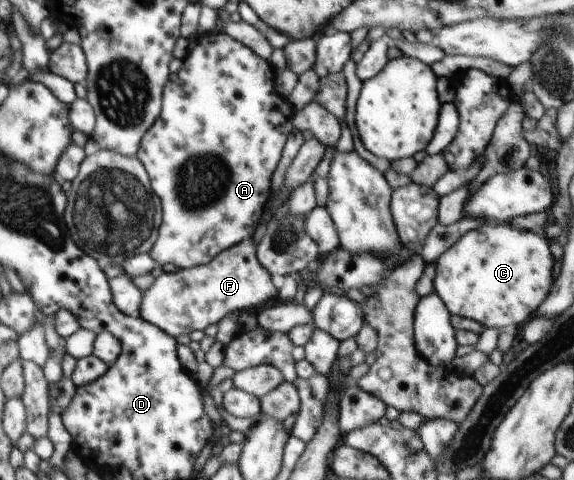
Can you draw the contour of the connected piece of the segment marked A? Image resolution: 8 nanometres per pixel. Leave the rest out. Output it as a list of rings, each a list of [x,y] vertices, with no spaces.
[[[212,32],[197,36],[196,42],[192,44],[188,54],[183,59],[183,65],[176,73],[169,75],[167,83],[163,87],[162,92],[162,107],[159,117],[149,127],[149,130],[143,135],[137,151],[136,157],[143,163],[147,171],[151,189],[160,200],[162,206],[162,223],[159,227],[157,241],[148,255],[153,257],[154,261],[160,266],[175,265],[180,269],[190,269],[196,266],[203,266],[210,263],[221,251],[229,249],[245,239],[250,239],[256,231],[257,225],[260,223],[260,218],[264,213],[264,208],[268,204],[268,200],[272,195],[272,176],[281,159],[282,151],[289,134],[294,131],[293,117],[295,110],[290,103],[285,100],[275,90],[273,67],[245,47],[243,43],[237,42],[233,37],[223,32]]]

